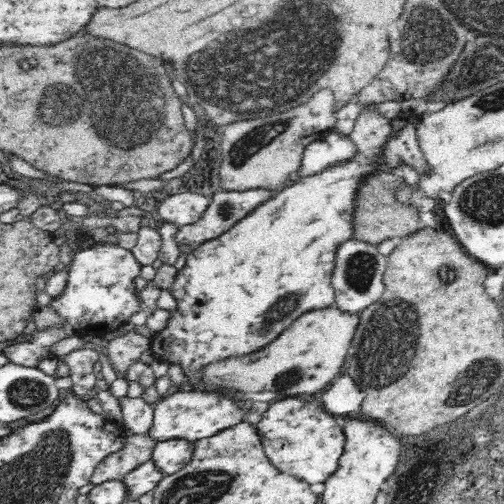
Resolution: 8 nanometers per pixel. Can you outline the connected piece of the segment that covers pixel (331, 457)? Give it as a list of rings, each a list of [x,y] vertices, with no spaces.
[[[277,398],[276,402],[272,401],[268,409],[262,415],[262,420],[254,424],[256,432],[260,434],[260,440],[266,452],[266,457],[270,462],[282,470],[288,472],[292,476],[296,476],[300,480],[306,481],[308,484],[316,484],[316,482],[324,482],[338,468],[339,462],[345,453],[346,435],[345,429],[338,425],[336,416],[326,414],[322,408],[304,402],[302,398]]]

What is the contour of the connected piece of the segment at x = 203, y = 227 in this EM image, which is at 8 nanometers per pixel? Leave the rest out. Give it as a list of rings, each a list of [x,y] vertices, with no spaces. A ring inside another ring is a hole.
[[[217,192],[206,210],[204,216],[196,224],[176,226],[172,239],[177,244],[198,249],[206,242],[212,242],[222,236],[231,226],[242,220],[248,213],[253,212],[259,205],[270,197],[270,192]]]

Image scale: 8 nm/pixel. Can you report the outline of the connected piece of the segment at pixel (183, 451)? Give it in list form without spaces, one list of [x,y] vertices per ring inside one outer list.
[[[168,438],[160,441],[154,449],[153,459],[166,475],[174,474],[192,462],[195,442],[196,440],[187,438]]]

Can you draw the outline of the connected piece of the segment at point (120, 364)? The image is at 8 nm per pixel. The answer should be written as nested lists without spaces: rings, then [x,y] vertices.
[[[136,333],[112,339],[104,346],[113,370],[121,378],[127,378],[130,367],[140,361],[140,356],[151,349],[151,339]]]

